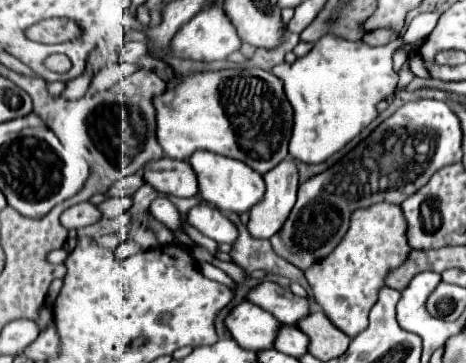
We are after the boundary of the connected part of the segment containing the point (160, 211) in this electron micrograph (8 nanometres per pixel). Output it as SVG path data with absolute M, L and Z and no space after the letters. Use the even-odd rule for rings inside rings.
M158 197L158 199L154 199L152 205L148 207L148 211L150 211L160 223L164 223L166 227L170 227L170 229L174 229L174 231L184 232L178 209L176 209L166 197Z

